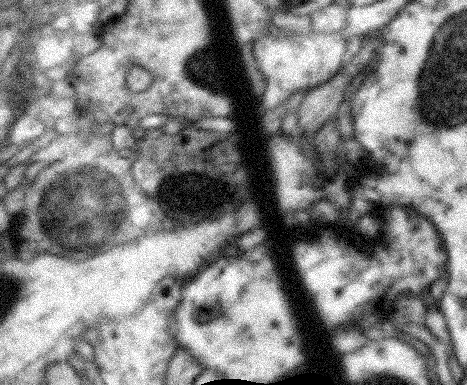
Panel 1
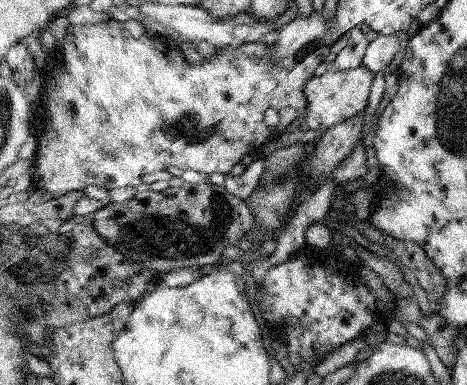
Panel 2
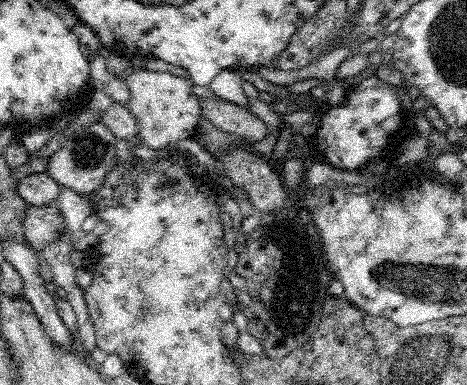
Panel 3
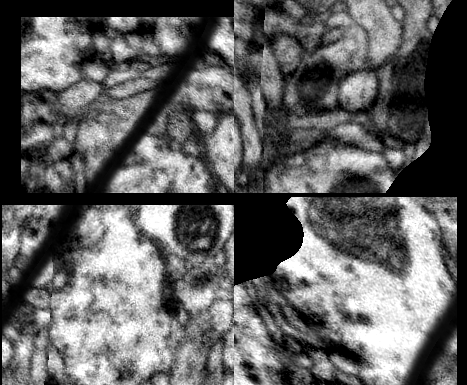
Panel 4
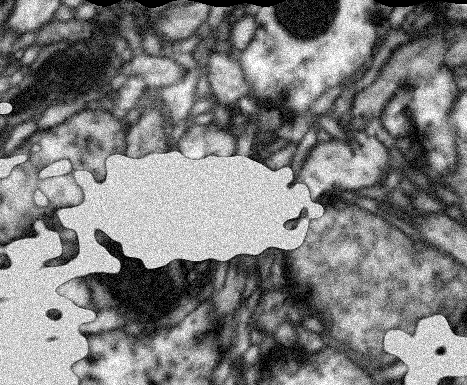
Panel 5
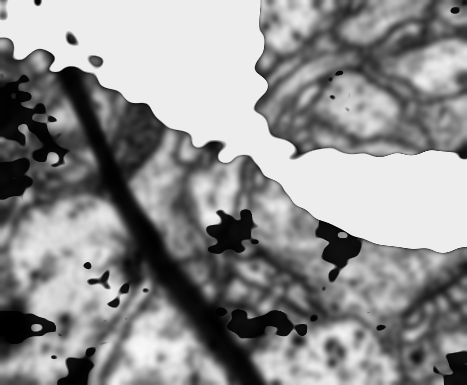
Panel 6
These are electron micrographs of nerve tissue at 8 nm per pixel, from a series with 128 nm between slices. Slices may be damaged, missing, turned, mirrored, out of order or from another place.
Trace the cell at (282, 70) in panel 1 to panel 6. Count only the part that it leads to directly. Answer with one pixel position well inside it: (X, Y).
(349, 102)

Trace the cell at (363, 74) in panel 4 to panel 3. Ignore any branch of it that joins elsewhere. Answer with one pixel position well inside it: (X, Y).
(38, 189)

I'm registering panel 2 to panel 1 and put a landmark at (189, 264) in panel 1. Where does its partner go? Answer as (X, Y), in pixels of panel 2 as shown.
(145, 296)

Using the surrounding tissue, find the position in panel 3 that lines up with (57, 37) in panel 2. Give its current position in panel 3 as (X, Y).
(107, 350)

